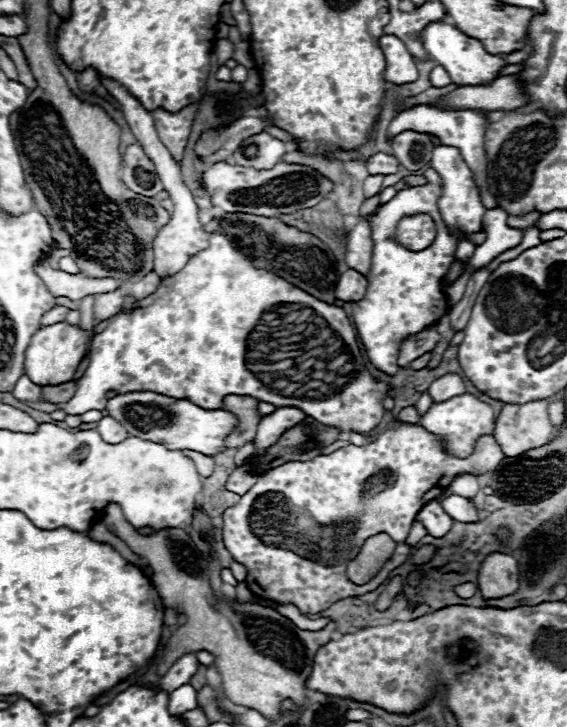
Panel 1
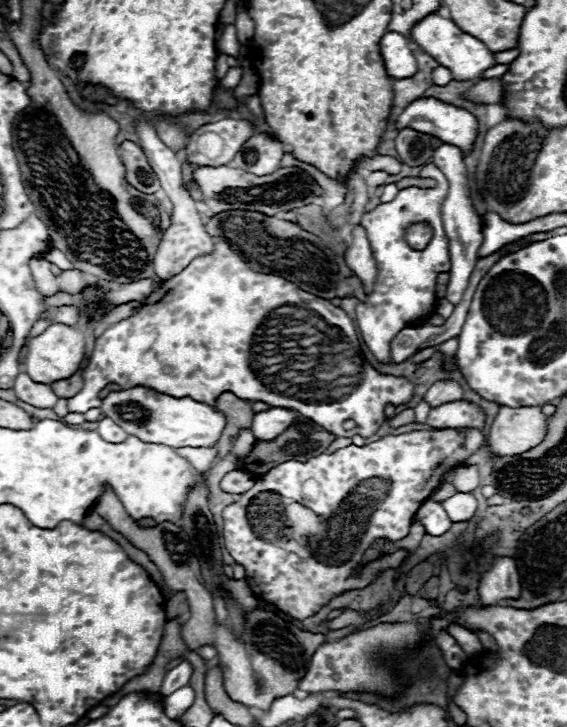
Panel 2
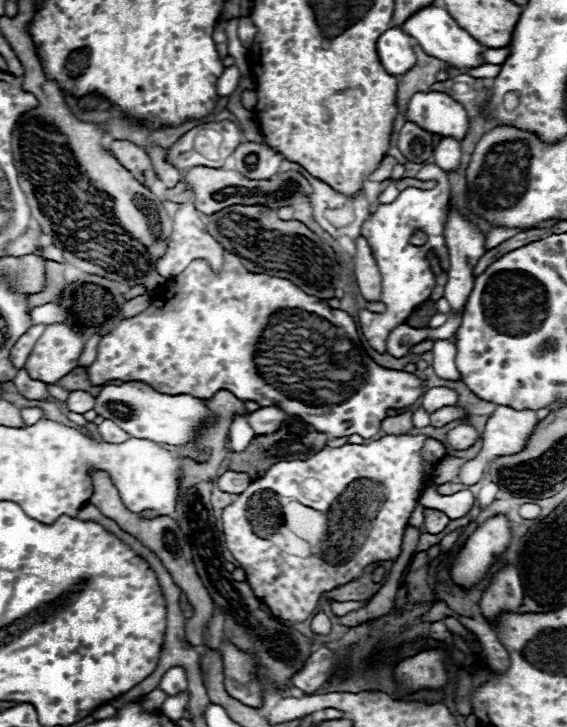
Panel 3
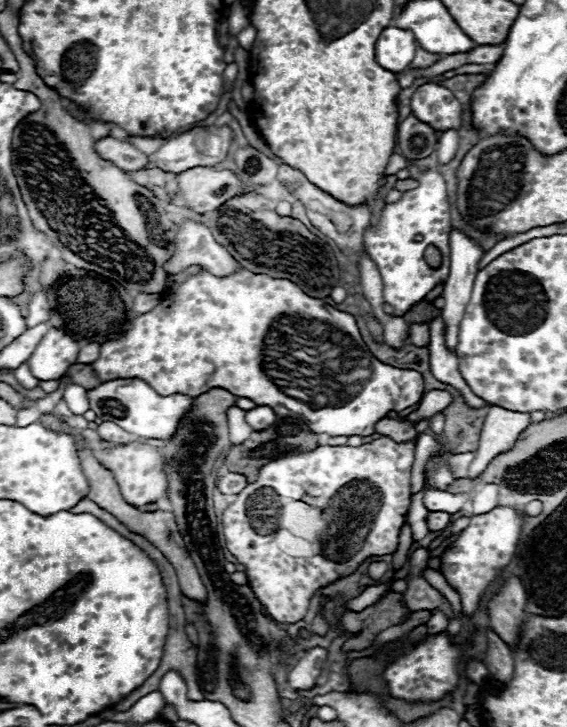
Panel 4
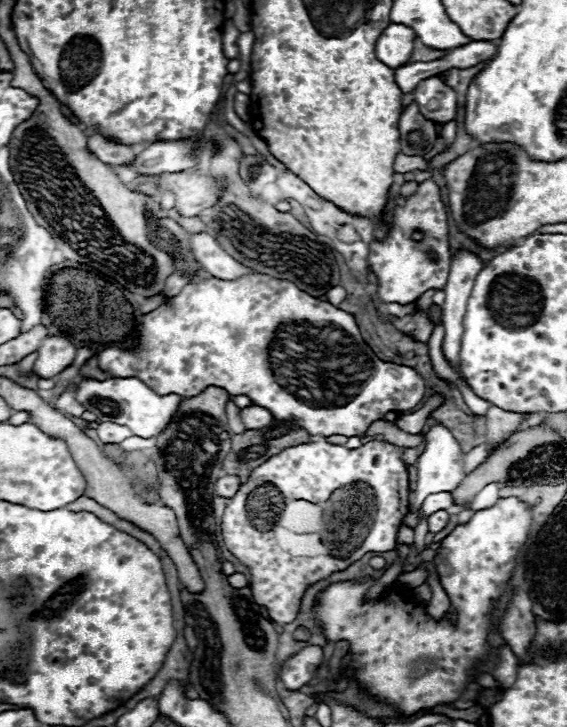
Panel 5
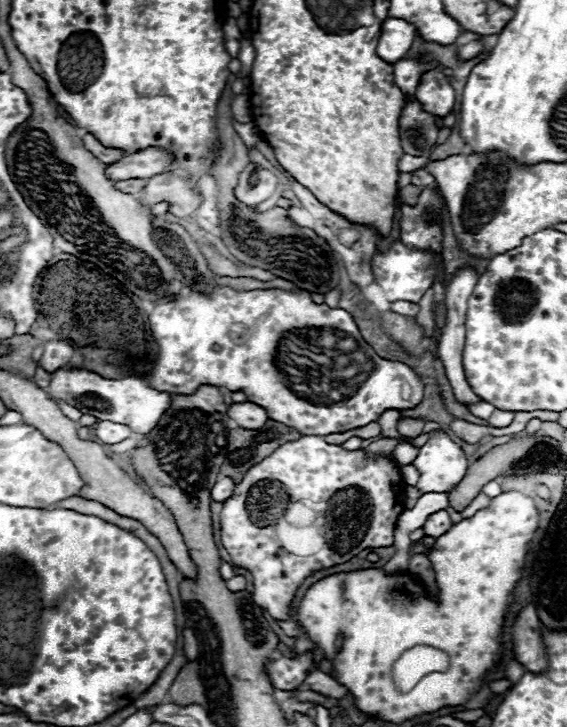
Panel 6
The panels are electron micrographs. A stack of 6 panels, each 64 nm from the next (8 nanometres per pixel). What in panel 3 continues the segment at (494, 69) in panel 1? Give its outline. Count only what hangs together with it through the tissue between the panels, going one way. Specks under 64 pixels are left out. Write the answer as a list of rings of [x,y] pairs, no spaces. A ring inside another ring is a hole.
[[[430,4],[430,6],[424,6],[420,8],[418,12],[414,12],[402,26],[400,26],[404,32],[410,32],[412,38],[418,40],[418,44],[422,46],[422,50],[434,58],[440,58],[442,62],[450,62],[452,66],[456,68],[472,68],[472,66],[480,66],[484,64],[480,60],[480,52],[482,52],[482,44],[478,44],[466,30],[462,30],[454,18],[440,6],[436,4]]]

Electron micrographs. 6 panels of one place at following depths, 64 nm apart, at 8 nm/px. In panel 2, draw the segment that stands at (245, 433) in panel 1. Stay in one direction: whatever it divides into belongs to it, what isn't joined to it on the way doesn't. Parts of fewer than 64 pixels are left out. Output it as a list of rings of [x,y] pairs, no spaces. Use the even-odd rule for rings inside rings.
[[[224,392],[216,398],[214,410],[222,412],[226,416],[226,426],[220,434],[220,440],[214,444],[218,450],[218,458],[224,458],[232,450],[232,442],[234,442],[238,428],[240,426],[252,426],[254,412],[252,412],[248,400],[240,400],[238,396],[234,396],[230,392]]]

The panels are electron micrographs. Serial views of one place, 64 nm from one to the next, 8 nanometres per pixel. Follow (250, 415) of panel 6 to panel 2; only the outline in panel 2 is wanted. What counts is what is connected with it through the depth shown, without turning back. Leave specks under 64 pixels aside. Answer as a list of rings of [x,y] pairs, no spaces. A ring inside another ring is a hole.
[[[272,406],[268,410],[256,412],[252,418],[252,432],[258,440],[272,440],[274,436],[282,434],[294,420],[296,420],[296,412],[286,410],[286,408],[278,408]]]

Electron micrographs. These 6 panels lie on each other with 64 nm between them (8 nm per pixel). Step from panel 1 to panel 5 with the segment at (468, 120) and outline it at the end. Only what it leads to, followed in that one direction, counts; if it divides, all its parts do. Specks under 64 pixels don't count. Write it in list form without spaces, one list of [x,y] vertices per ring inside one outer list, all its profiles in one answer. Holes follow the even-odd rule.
[[[440,76],[422,80],[414,90],[422,114],[434,122],[450,122],[456,116],[456,92]]]

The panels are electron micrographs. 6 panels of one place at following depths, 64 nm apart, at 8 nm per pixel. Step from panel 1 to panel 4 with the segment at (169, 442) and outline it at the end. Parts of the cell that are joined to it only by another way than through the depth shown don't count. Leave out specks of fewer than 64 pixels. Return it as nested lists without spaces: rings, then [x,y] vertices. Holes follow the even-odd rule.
[[[138,378],[108,380],[104,384],[98,384],[92,390],[86,390],[86,398],[88,398],[90,410],[94,410],[100,420],[116,422],[118,426],[126,428],[130,434],[138,438],[158,438],[158,440],[166,440],[174,434],[180,418],[192,404],[190,396],[182,396],[182,394],[160,396],[146,382]]]

